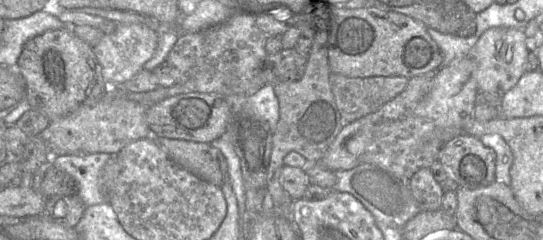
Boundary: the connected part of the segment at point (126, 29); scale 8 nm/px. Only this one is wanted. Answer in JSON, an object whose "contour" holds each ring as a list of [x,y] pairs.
{"contour":[[[122,24],[111,33],[105,34],[94,46],[93,52],[102,69],[102,76],[108,85],[123,85],[136,75],[152,58],[158,43],[158,32],[144,24]]]}

